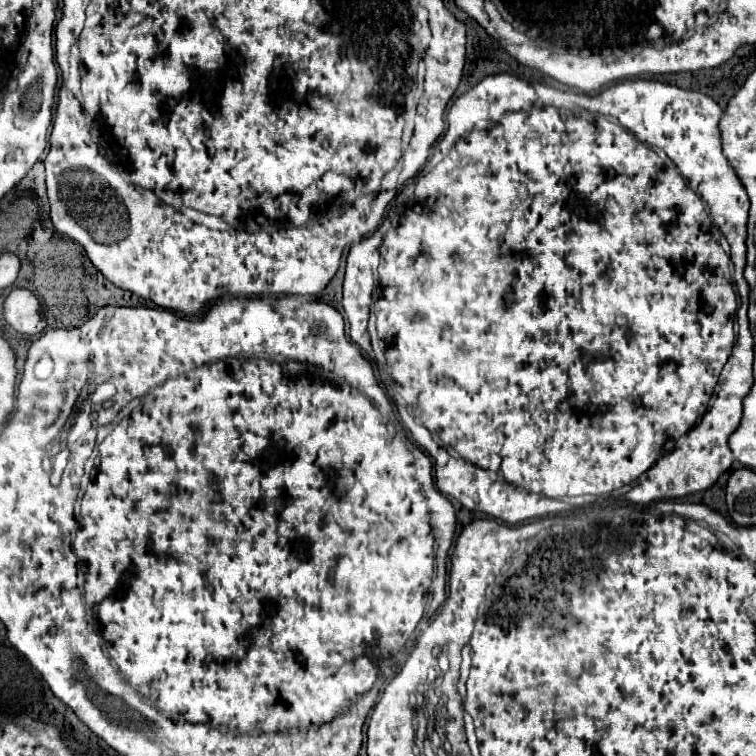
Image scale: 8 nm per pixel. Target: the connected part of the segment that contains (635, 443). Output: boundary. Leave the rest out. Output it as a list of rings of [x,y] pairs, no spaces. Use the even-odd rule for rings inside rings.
[[[493,74],[493,76],[485,76],[485,78],[483,78],[483,80],[481,80],[481,82],[479,82],[479,84],[477,84],[477,86],[473,86],[473,88],[471,88],[471,90],[469,90],[469,92],[465,92],[465,94],[463,94],[463,96],[459,96],[459,98],[457,98],[457,100],[455,100],[455,102],[453,102],[453,106],[451,106],[451,108],[449,108],[449,114],[447,114],[447,124],[449,124],[449,126],[447,126],[447,132],[445,132],[445,134],[443,134],[443,138],[441,138],[441,140],[439,140],[439,144],[437,144],[437,146],[435,146],[435,152],[433,152],[433,156],[431,156],[431,160],[429,160],[429,162],[427,162],[427,164],[431,164],[431,166],[425,166],[425,168],[423,168],[423,172],[421,172],[421,174],[417,174],[417,178],[413,178],[413,180],[411,180],[411,182],[409,182],[409,184],[407,184],[407,186],[403,186],[403,188],[401,188],[401,190],[399,190],[399,194],[397,194],[397,198],[395,198],[395,200],[393,200],[393,206],[391,206],[391,210],[389,210],[389,214],[387,214],[387,220],[385,220],[385,222],[383,222],[383,226],[381,226],[381,228],[379,228],[379,230],[377,230],[377,232],[375,232],[375,234],[373,234],[373,236],[369,236],[369,238],[367,238],[367,240],[361,240],[361,242],[357,242],[357,244],[353,244],[353,246],[351,246],[351,250],[349,250],[349,256],[347,256],[347,272],[345,272],[345,282],[343,282],[343,310],[345,310],[345,314],[347,314],[347,320],[349,320],[349,336],[351,336],[351,340],[353,340],[353,342],[355,342],[355,344],[357,344],[357,346],[359,346],[359,348],[361,348],[361,350],[365,350],[365,352],[367,352],[367,354],[370,354],[370,356],[369,356],[369,355],[367,355],[367,354],[365,354],[365,356],[367,356],[367,357],[368,357],[368,358],[369,358],[369,359],[370,359],[370,360],[371,360],[371,361],[372,361],[372,362],[373,362],[373,363],[375,363],[375,364],[376,364],[376,366],[377,366],[377,367],[378,367],[378,369],[379,369],[379,367],[387,367],[387,372],[389,372],[389,374],[380,374],[380,377],[384,377],[384,379],[387,379],[387,381],[383,381],[383,384],[384,384],[384,385],[385,385],[385,389],[386,389],[386,386],[388,386],[388,387],[387,387],[387,394],[388,394],[388,396],[389,396],[389,397],[390,397],[390,399],[391,399],[391,400],[392,400],[392,401],[393,401],[393,402],[395,402],[395,400],[396,400],[396,397],[401,397],[401,398],[403,398],[403,400],[405,400],[405,402],[407,402],[407,406],[409,406],[409,412],[408,412],[408,411],[407,411],[407,409],[406,409],[406,408],[405,408],[405,407],[400,407],[400,408],[399,408],[399,409],[398,409],[398,412],[399,412],[399,416],[400,416],[400,419],[401,419],[401,422],[402,422],[402,423],[403,423],[403,424],[404,424],[404,426],[405,426],[405,427],[406,427],[406,428],[407,428],[407,430],[408,430],[408,429],[409,429],[409,430],[411,430],[411,434],[413,434],[413,438],[415,438],[415,440],[417,440],[417,444],[419,444],[419,446],[421,446],[421,448],[423,448],[423,450],[425,450],[425,452],[427,452],[427,454],[429,454],[429,456],[431,456],[431,458],[433,458],[433,462],[435,462],[435,486],[437,486],[437,490],[441,490],[441,494],[445,494],[445,496],[451,496],[451,498],[455,498],[455,500],[459,500],[459,502],[461,502],[461,504],[463,504],[463,506],[465,506],[465,508],[469,508],[469,510],[479,510],[479,512],[482,512],[482,513],[484,513],[484,514],[485,514],[485,515],[487,515],[487,516],[489,516],[489,517],[491,517],[491,518],[494,518],[494,519],[497,519],[497,520],[498,520],[498,521],[500,521],[500,522],[507,522],[507,524],[519,524],[519,522],[523,522],[523,520],[529,520],[529,518],[537,518],[537,516],[547,516],[547,514],[557,514],[557,512],[563,512],[563,510],[569,510],[569,506],[567,506],[567,504],[565,504],[565,502],[561,502],[561,500],[549,500],[549,498],[563,498],[563,496],[577,496],[577,494],[593,494],[593,496],[597,496],[597,494],[607,494],[607,492],[611,492],[611,490],[615,490],[615,488],[621,488],[621,486],[625,486],[625,484],[629,484],[629,482],[633,482],[633,480],[635,480],[635,478],[637,478],[637,480],[635,480],[635,484],[633,484],[633,488],[631,488],[631,490],[629,490],[629,492],[627,492],[627,494],[625,494],[625,498],[627,498],[627,500],[629,500],[629,501],[630,501],[630,502],[632,502],[632,503],[634,503],[634,504],[641,504],[641,505],[643,505],[643,506],[646,506],[646,505],[647,505],[647,504],[649,504],[649,502],[651,502],[651,500],[661,500],[661,498],[683,498],[683,496],[687,496],[687,494],[693,494],[693,492],[699,492],[699,490],[707,490],[707,488],[709,488],[709,486],[711,486],[711,484],[715,484],[715,482],[717,482],[717,478],[719,478],[719,476],[721,476],[721,474],[723,474],[723,472],[725,472],[725,470],[729,470],[729,468],[731,468],[731,462],[733,462],[733,454],[731,454],[731,448],[729,448],[729,444],[727,444],[727,440],[729,440],[729,436],[731,436],[731,434],[733,434],[733,432],[735,432],[735,428],[737,428],[737,426],[739,426],[739,420],[741,420],[741,414],[743,414],[743,404],[741,404],[741,402],[743,402],[743,398],[745,398],[745,396],[747,396],[747,392],[749,392],[749,390],[751,390],[751,386],[753,386],[753,374],[751,374],[751,364],[753,364],[753,338],[751,338],[751,332],[749,332],[749,328],[750,328],[750,326],[749,326],[749,319],[748,319],[748,315],[747,315],[747,311],[748,311],[748,306],[749,306],[749,284],[747,284],[747,282],[745,282],[745,278],[744,278],[744,275],[743,275],[743,274],[744,274],[744,270],[745,270],[745,252],[747,252],[747,246],[745,246],[745,240],[747,240],[747,210],[749,210],[749,198],[747,198],[747,194],[745,194],[745,186],[743,186],[743,184],[741,184],[741,182],[739,182],[739,176],[737,176],[737,174],[735,174],[735,170],[733,170],[733,166],[731,166],[731,164],[729,164],[729,160],[727,160],[727,158],[725,158],[725,154],[723,154],[723,148],[721,148],[721,132],[719,132],[719,120],[721,120],[721,116],[723,116],[723,110],[721,110],[721,108],[719,108],[719,106],[717,106],[717,102],[715,102],[715,100],[711,100],[711,98],[709,98],[709,96],[705,96],[705,94],[701,94],[701,92],[693,92],[693,90],[683,90],[683,88],[677,88],[677,86],[673,86],[673,84],[663,84],[663,82],[661,82],[661,81],[657,81],[657,80],[646,80],[646,79],[641,79],[641,78],[638,78],[638,79],[637,79],[637,80],[625,80],[625,82],[617,82],[617,84],[613,84],[613,86],[609,86],[609,88],[607,88],[607,90],[603,90],[603,92],[601,92],[601,94],[597,94],[597,96],[589,96],[589,94],[595,94],[595,93],[597,93],[597,92],[599,92],[599,88],[597,88],[597,90],[593,90],[593,92],[583,92],[583,90],[579,90],[579,88],[575,88],[575,86],[569,86],[569,87],[570,87],[570,88],[571,88],[571,89],[575,89],[575,90],[577,90],[577,92],[582,92],[582,93],[586,93],[586,94],[573,94],[573,92],[569,92],[569,91],[563,91],[563,90],[555,90],[555,88],[549,88],[549,86],[545,86],[545,85],[544,85],[544,84],[533,84],[533,86],[531,86],[531,84],[529,84],[529,82],[525,82],[525,79],[524,79],[524,78],[521,78],[521,77],[519,77],[519,76],[516,76],[516,75],[514,75],[514,74]],[[371,313],[372,313],[372,314],[374,314],[374,315],[375,315],[375,316],[376,316],[376,330],[377,330],[377,334],[378,334],[378,339],[379,339],[379,345],[380,345],[380,348],[382,348],[382,349],[383,349],[383,350],[384,350],[384,356],[385,356],[385,362],[383,362],[383,364],[384,364],[384,365],[382,365],[382,364],[380,364],[380,362],[377,362],[377,361],[376,361],[376,359],[375,359],[375,357],[376,357],[376,352],[375,352],[375,351],[374,351],[374,348],[373,348],[373,346],[372,346],[372,343],[371,343],[371,338],[370,338],[370,335],[369,335],[369,332],[367,332],[367,320],[369,320],[369,316],[370,316],[370,314],[371,314]],[[727,358],[729,358],[729,372],[727,372],[727,378],[725,378],[725,380],[723,380],[723,384],[721,384],[721,386],[719,386],[719,388],[717,388],[717,392],[715,392],[715,398],[713,398],[713,402],[711,402],[711,406],[709,406],[709,400],[711,400],[711,394],[713,394],[713,388],[715,388],[715,386],[717,386],[717,380],[719,380],[719,374],[721,374],[721,370],[723,370],[723,366],[725,366],[725,362],[727,362]],[[437,400],[441,400],[441,402],[443,402],[443,404],[447,404],[447,406],[437,406]]]

